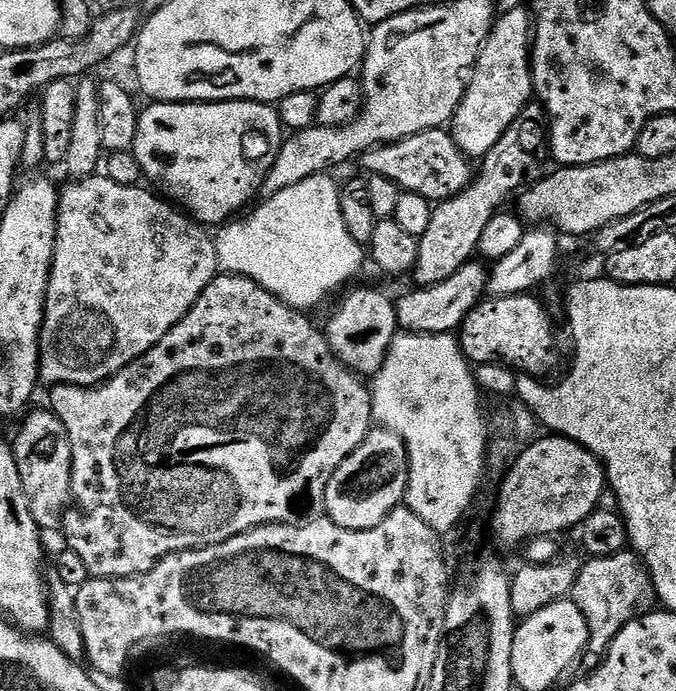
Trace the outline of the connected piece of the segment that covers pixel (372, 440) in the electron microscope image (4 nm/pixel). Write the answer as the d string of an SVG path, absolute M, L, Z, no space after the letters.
M373 427L367 438L334 470L330 482L326 482L326 494L324 495L324 510L327 519L333 520L338 526L346 530L370 530L378 526L387 518L395 508L405 503L408 494L408 451L404 445L404 439L389 428Z

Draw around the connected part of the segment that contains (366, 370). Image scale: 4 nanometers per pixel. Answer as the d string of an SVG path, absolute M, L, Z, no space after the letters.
M356 288L336 308L336 313L328 320L326 335L328 345L341 364L348 367L349 372L361 378L375 377L382 366L392 345L393 336L397 335L396 305L384 292L376 288Z

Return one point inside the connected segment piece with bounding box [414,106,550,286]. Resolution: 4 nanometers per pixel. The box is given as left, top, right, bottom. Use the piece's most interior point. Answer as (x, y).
(450, 241)

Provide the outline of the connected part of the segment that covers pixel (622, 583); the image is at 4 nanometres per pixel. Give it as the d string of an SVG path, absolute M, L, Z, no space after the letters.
M631 550L610 554L610 558L588 558L580 565L570 599L582 610L588 627L587 655L603 658L620 631L630 622L657 611L656 587L644 561Z

